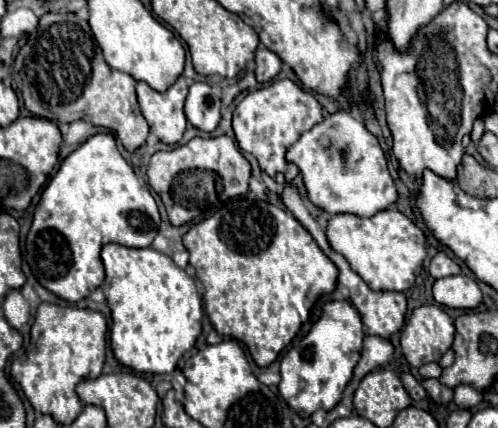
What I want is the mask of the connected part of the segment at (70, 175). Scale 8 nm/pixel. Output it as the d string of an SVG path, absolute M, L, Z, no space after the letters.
M94 134L64 158L58 172L44 188L42 198L34 210L30 232L26 236L26 262L44 288L54 292L62 300L78 302L104 282L104 266L100 260L100 250L104 244L116 242L130 248L146 248L158 234L158 226L158 206L146 182L138 178L130 164L120 156L112 134Z

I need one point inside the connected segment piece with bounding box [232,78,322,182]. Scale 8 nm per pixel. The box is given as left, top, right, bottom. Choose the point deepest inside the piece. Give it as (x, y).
(268, 121)

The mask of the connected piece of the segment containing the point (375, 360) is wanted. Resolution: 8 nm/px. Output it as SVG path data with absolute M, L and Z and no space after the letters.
M366 336L362 358L360 358L358 366L354 368L354 376L352 376L346 392L350 392L354 388L354 384L360 382L368 372L386 364L390 360L392 352L394 352L394 346L390 344L390 340L384 340L384 338L378 338L378 336Z

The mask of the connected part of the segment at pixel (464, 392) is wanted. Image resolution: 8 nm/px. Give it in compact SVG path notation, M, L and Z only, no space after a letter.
M460 384L454 390L454 402L460 408L472 408L472 406L480 404L480 400L482 400L482 394L478 390L474 390L472 386L468 386L468 384Z

